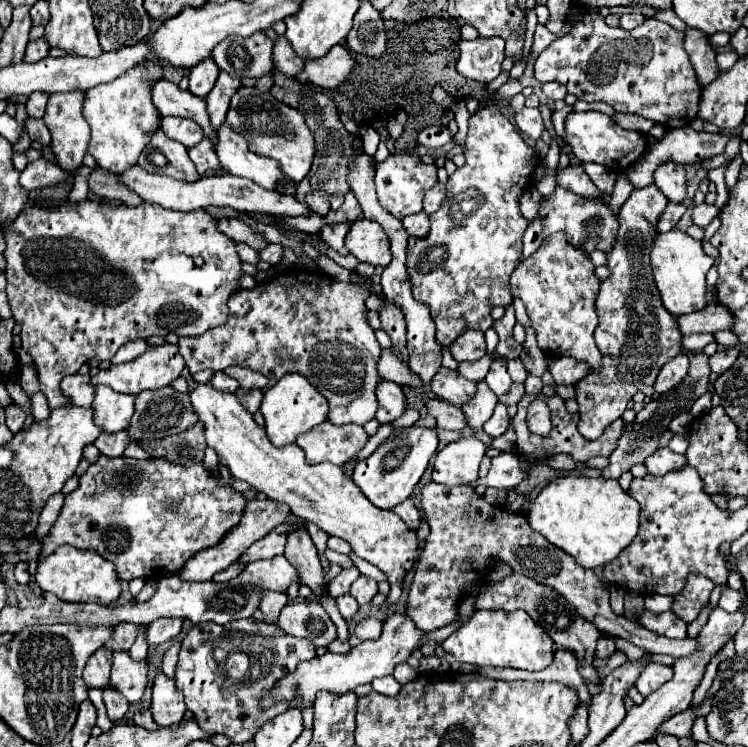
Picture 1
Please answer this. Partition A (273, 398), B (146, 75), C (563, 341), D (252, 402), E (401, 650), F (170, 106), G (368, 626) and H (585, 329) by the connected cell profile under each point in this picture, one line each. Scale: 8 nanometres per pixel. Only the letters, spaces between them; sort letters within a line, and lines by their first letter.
A
B
C H
D
E
F
G

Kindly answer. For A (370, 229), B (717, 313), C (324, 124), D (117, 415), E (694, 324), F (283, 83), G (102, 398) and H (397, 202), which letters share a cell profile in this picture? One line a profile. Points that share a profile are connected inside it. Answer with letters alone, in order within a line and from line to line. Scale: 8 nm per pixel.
A
B E
C F
D G
H

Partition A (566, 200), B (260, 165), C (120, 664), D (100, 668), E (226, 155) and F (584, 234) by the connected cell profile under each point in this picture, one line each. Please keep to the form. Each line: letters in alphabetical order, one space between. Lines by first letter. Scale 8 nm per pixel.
A F
B E
C
D

